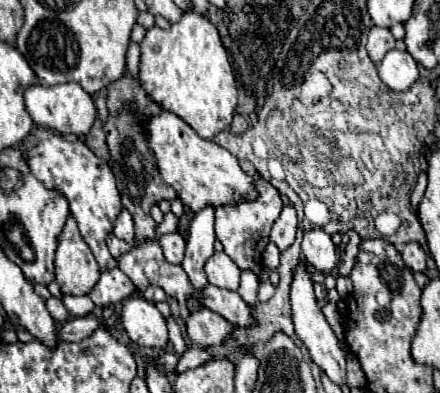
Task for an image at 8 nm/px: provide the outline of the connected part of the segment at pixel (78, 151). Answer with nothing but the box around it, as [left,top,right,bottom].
[28,127,122,269]

